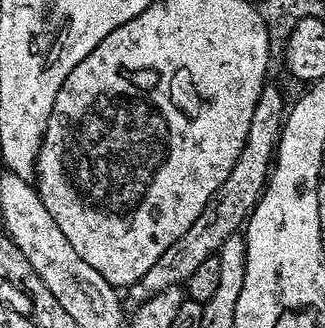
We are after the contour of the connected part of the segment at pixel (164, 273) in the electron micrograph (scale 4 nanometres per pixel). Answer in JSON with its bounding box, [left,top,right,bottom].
[123,88,287,312]

